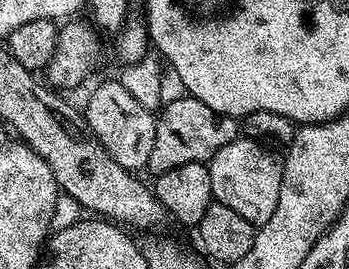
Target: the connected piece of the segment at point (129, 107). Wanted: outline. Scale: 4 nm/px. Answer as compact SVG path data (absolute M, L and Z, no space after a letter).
M119 79L103 81L91 93L87 101L85 125L92 137L99 141L107 154L122 169L141 171L147 169L149 155L153 152L156 114L133 99Z

